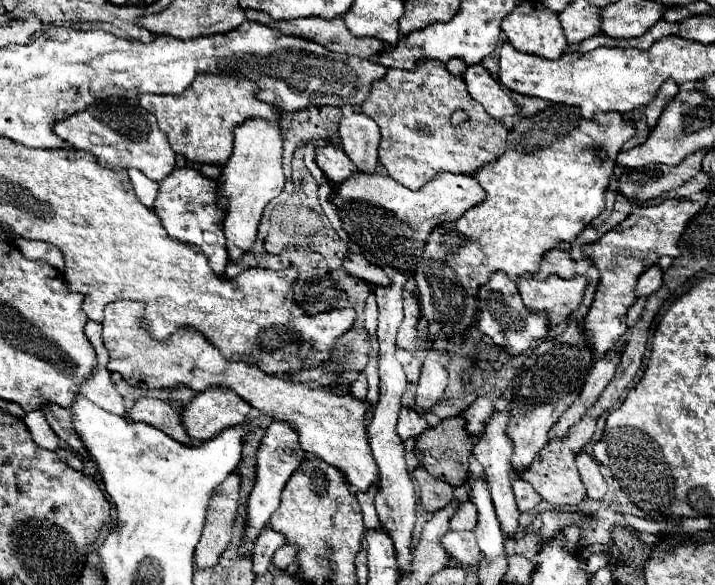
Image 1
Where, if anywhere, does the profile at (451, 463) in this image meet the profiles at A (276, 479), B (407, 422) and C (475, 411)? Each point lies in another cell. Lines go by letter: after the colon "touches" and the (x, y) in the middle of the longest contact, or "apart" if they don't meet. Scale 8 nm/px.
A: apart
B: touches (421, 433)
C: touches (464, 426)

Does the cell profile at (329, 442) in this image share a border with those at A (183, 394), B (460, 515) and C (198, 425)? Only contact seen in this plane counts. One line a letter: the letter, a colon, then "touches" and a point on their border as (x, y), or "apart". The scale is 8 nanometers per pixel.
A: touches (187, 386)
B: apart
C: touches (234, 391)

